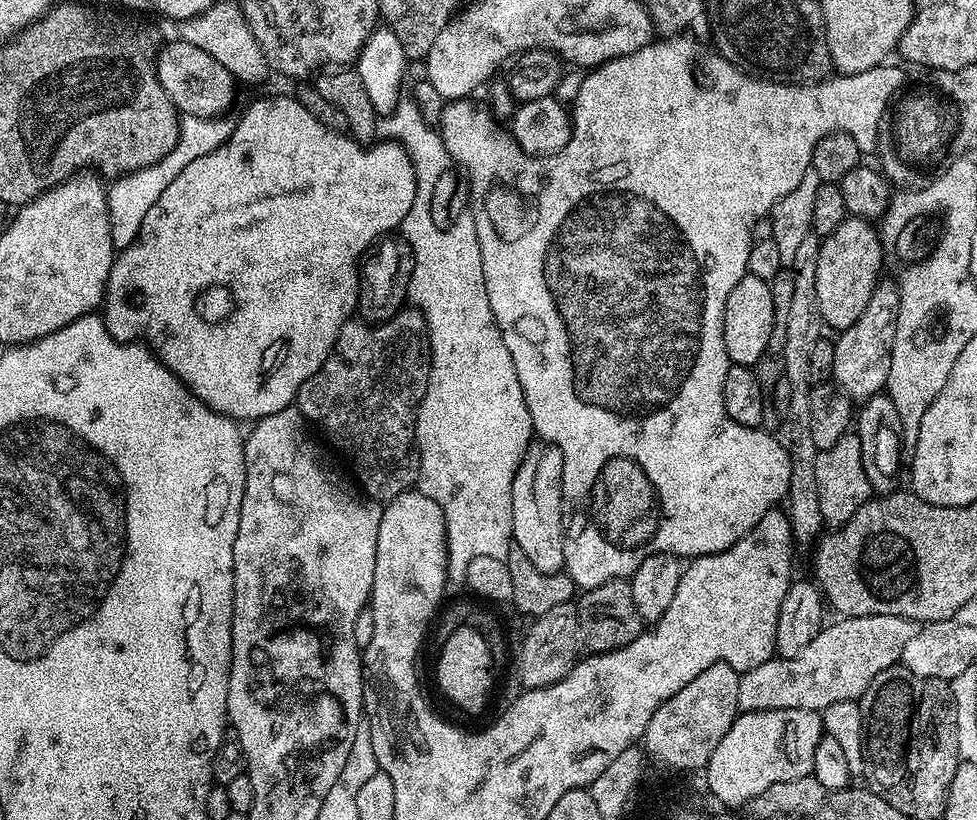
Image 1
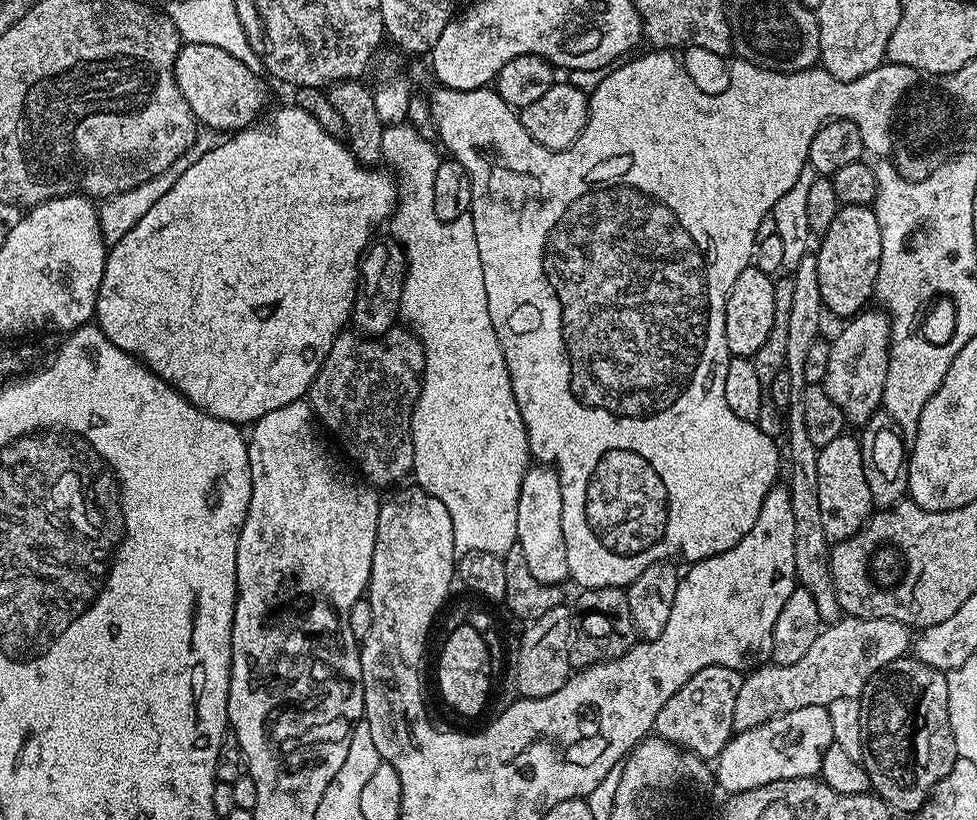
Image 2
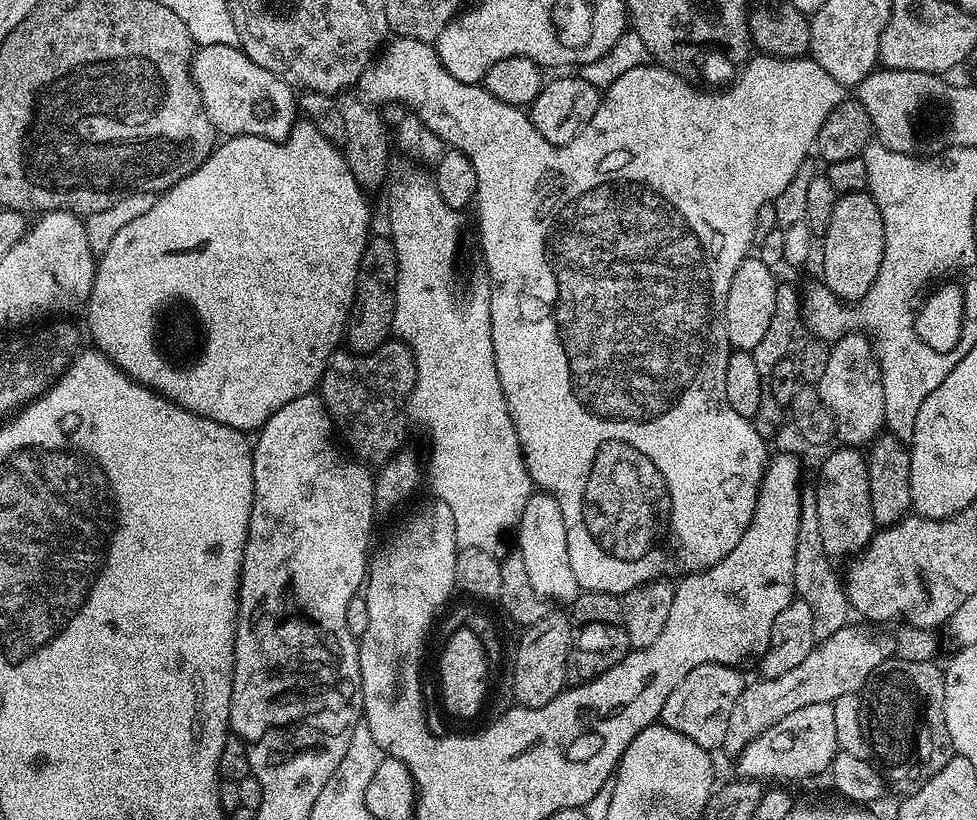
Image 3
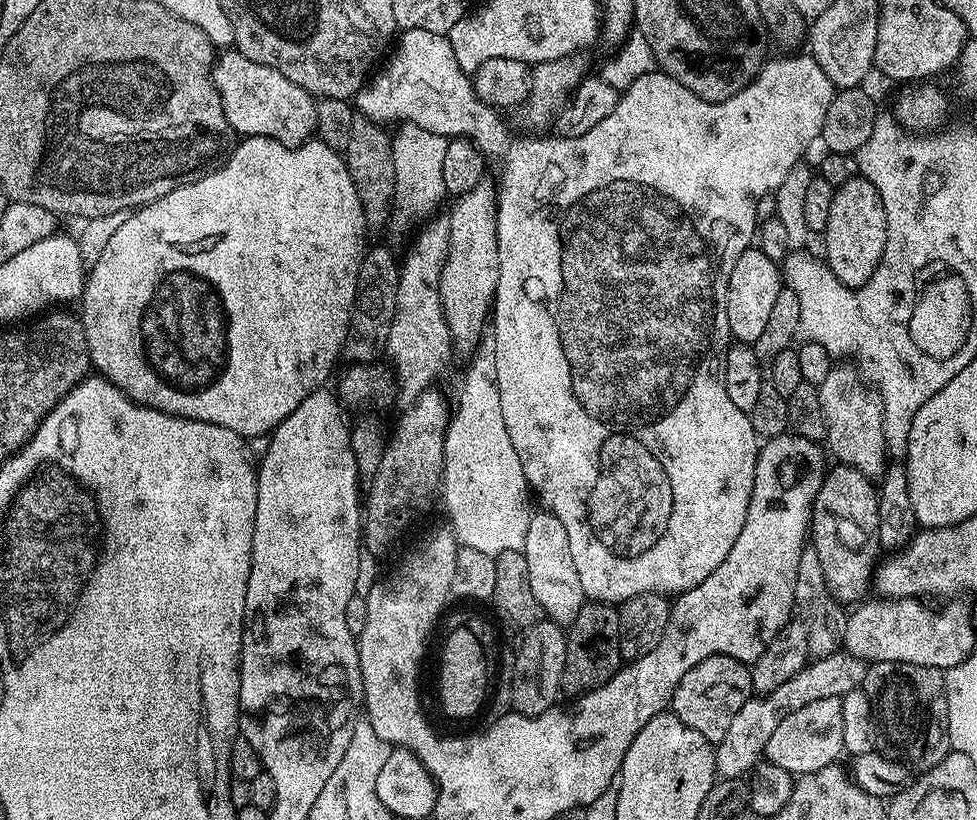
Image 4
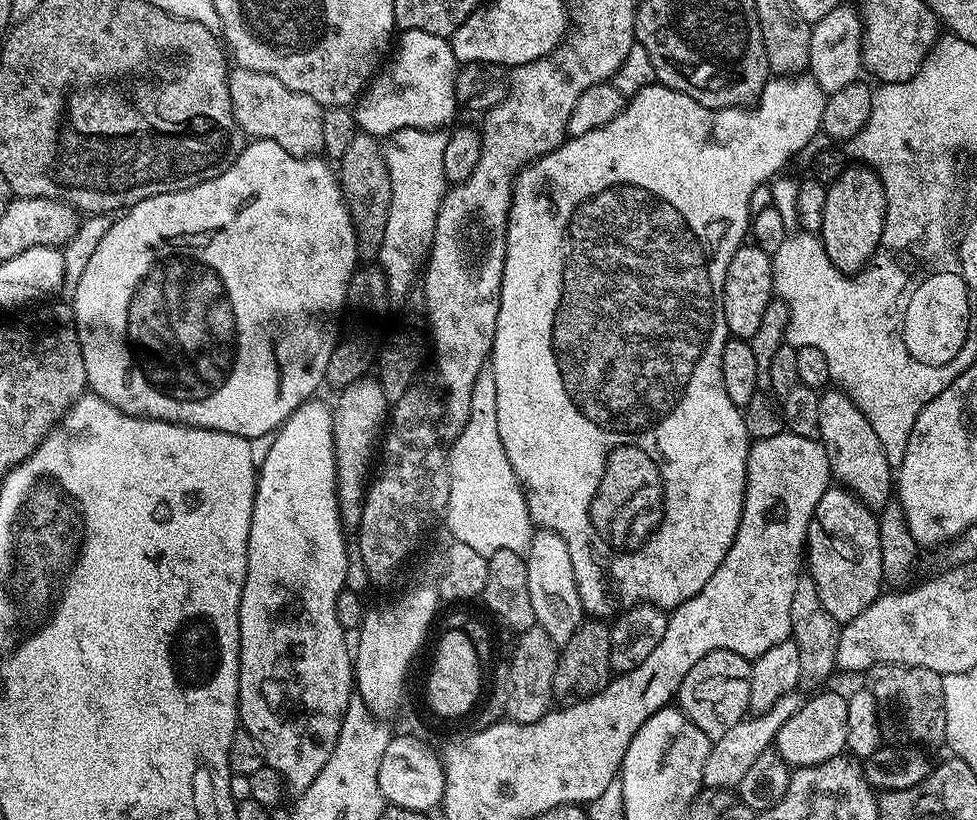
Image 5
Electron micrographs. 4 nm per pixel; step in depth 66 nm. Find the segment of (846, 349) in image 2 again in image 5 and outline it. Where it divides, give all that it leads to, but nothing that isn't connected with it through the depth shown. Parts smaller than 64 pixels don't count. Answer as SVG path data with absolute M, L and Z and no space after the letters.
M828 390L821 395L818 406L819 441L826 450L828 465L835 483L853 492L866 507L885 508L894 496L894 469L886 462L882 442L874 434L874 426L858 410L858 406L845 392Z

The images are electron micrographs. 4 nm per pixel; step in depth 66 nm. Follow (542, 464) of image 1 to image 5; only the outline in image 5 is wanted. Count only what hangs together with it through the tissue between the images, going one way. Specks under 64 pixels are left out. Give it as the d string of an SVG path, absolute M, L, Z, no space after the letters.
M540 530L532 537L526 559L526 582L530 582L530 602L534 605L536 623L539 628L546 630L546 634L550 634L557 646L563 646L570 642L570 638L586 620L574 578L574 562L570 562L570 546L566 546L557 532Z

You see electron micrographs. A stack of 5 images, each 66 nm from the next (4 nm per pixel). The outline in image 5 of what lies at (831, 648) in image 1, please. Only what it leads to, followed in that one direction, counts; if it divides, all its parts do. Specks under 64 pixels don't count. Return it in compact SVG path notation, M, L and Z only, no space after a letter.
M799 691L786 694L774 704L770 711L749 715L740 720L738 726L733 726L727 734L722 734L722 738L718 738L713 743L710 754L706 758L704 787L735 789L745 777L746 770L749 770L750 766L757 761L758 754L773 747L778 730L782 730L785 722L799 710L802 703L800 695Z

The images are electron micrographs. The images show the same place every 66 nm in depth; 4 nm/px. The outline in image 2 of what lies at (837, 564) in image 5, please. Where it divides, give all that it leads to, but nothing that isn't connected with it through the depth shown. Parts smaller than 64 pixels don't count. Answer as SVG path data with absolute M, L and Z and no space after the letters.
M845 434L826 442L818 450L818 503L822 510L822 526L829 541L845 540L858 530L874 511L870 498L870 486L866 486L866 474L862 470L860 441L855 435Z

